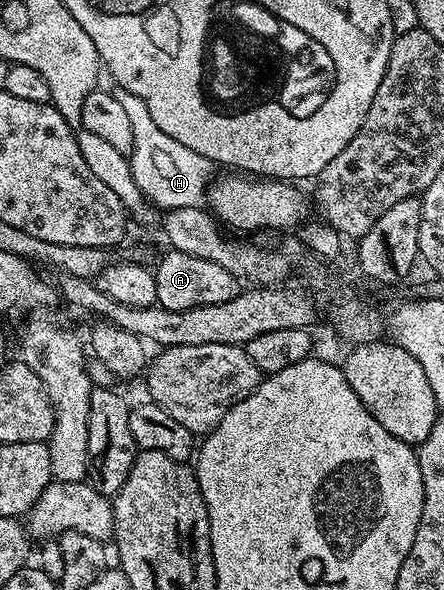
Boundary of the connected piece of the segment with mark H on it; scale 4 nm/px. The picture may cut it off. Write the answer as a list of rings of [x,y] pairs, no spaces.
[[[117,86],[111,91],[117,102],[124,104],[129,113],[134,135],[134,148],[129,155],[129,162],[135,183],[145,198],[160,210],[203,205],[214,174],[213,163],[162,132],[141,97]]]

